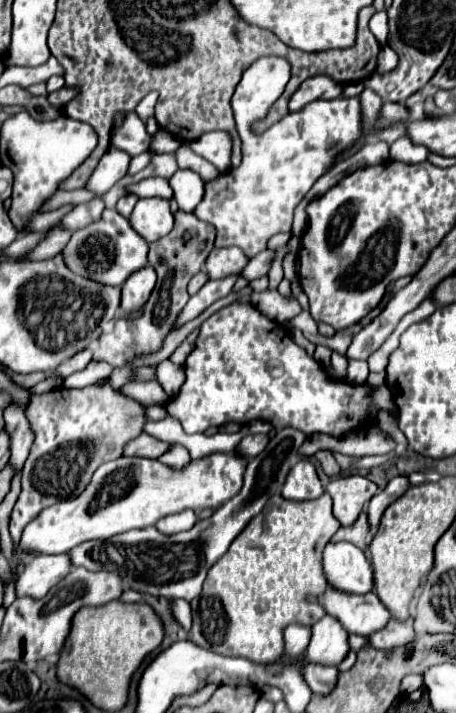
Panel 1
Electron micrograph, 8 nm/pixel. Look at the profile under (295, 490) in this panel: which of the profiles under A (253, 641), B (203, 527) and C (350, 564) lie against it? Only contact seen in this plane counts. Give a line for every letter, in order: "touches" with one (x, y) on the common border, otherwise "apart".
A: touches (299, 500)
B: touches (287, 474)
C: apart

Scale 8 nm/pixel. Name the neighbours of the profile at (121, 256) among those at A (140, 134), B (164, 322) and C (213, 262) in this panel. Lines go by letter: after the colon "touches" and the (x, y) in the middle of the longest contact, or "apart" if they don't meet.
A: apart
B: touches (147, 255)
C: apart

